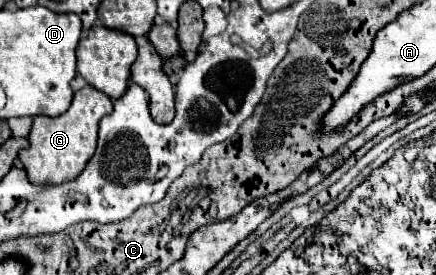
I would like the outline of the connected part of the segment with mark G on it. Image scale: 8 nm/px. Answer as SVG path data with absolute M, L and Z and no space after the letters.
M87 85L73 95L73 103L67 113L59 117L35 117L29 131L29 149L19 151L19 159L27 171L27 177L35 185L59 185L71 179L77 179L85 169L87 161L97 147L97 129L99 121L113 111L111 99Z

